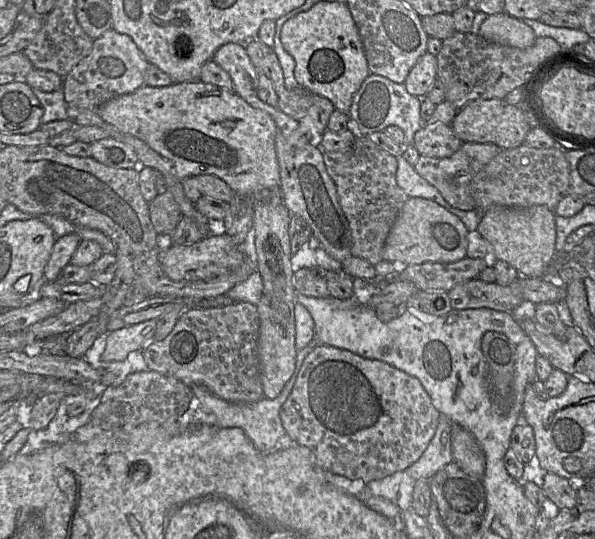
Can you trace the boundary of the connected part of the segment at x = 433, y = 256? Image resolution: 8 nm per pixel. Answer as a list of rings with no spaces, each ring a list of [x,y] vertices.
[[[420,197],[409,198],[390,230],[382,258],[393,263],[397,273],[404,268],[402,266],[456,262],[467,257],[468,232],[461,219],[435,201]]]

